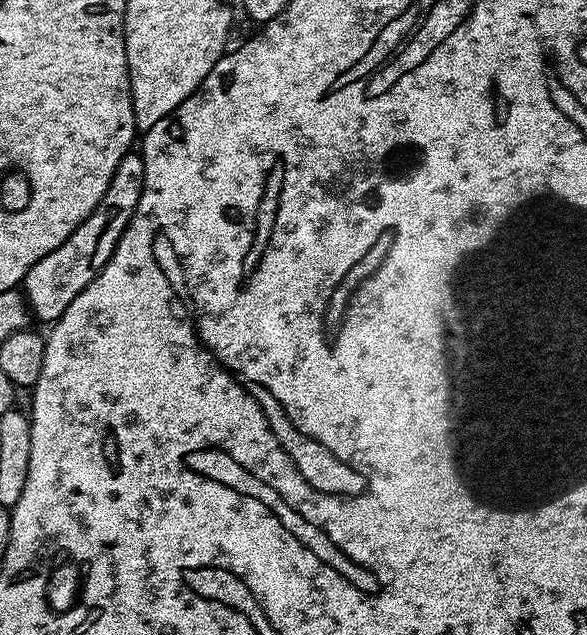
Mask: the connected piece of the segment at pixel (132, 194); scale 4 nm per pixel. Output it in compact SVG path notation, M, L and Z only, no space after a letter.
M135 150L127 152L121 158L121 162L109 182L109 190L105 190L105 194L99 205L93 210L93 214L89 214L89 218L85 222L81 222L81 226L77 226L77 230L73 230L73 234L69 234L69 238L65 238L65 242L61 242L61 246L57 246L57 250L53 250L53 254L45 254L45 258L41 258L41 262L37 262L31 267L29 274L23 279L21 291L27 301L30 315L34 319L36 316L39 320L47 320L46 322L59 320L61 314L65 314L69 302L73 302L73 298L77 298L77 294L81 294L81 290L85 290L85 286L89 286L89 282L93 282L93 278L97 278L99 271L107 265L109 258L115 253L115 247L121 234L127 229L137 210L137 202L141 202L144 182L145 162L142 155Z

